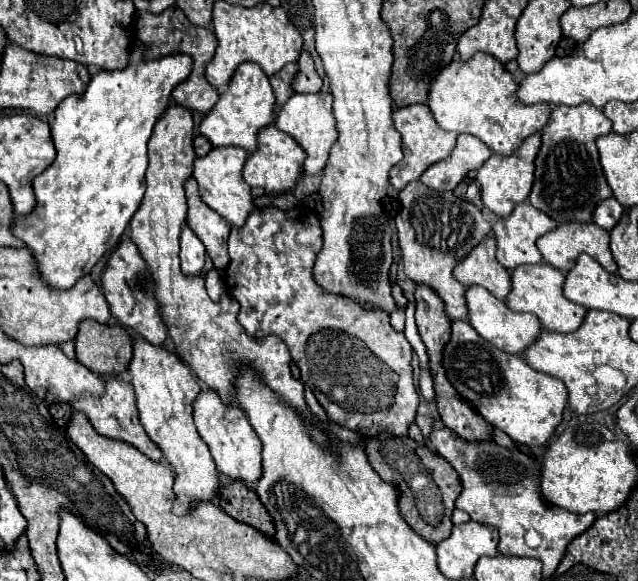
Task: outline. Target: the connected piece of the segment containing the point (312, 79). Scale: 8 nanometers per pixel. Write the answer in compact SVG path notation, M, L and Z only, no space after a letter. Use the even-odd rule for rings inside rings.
M302 51L298 67L300 69L298 69L298 73L296 73L294 81L292 81L294 93L316 93L316 91L320 91L322 79L318 77L318 73L314 69L314 61L306 51Z

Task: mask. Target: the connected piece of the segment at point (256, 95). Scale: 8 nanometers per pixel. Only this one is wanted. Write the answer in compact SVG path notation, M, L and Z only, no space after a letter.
M242 63L228 85L228 91L222 93L214 109L204 115L200 133L216 147L236 145L252 153L258 147L258 133L274 123L274 105L276 97L270 87L268 75L256 63Z

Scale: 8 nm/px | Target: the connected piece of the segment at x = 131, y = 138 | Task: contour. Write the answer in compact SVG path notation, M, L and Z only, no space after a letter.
M184 53L166 55L160 59L142 59L122 71L98 71L92 75L88 89L82 97L66 97L54 111L52 139L56 145L54 163L34 179L36 207L32 215L16 217L12 233L26 241L32 249L42 279L56 289L70 289L80 277L112 251L124 235L132 215L142 203L146 181L144 171L148 167L148 139L160 115L170 105L172 89L186 81L192 71L192 57Z

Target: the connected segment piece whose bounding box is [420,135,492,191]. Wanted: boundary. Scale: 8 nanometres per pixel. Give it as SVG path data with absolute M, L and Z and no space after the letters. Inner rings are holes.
M458 135L450 157L428 167L420 181L434 191L452 191L470 171L480 169L492 151L474 135Z

